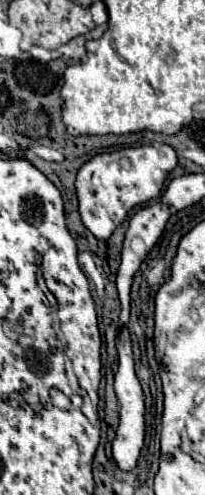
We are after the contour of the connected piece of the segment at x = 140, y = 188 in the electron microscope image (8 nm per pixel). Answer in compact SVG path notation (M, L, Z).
M143 145L143 147L125 147L113 153L99 153L87 163L81 165L75 191L79 199L79 213L83 225L97 237L109 239L117 225L127 217L127 213L149 199L161 195L167 175L175 169L177 155L169 145Z

